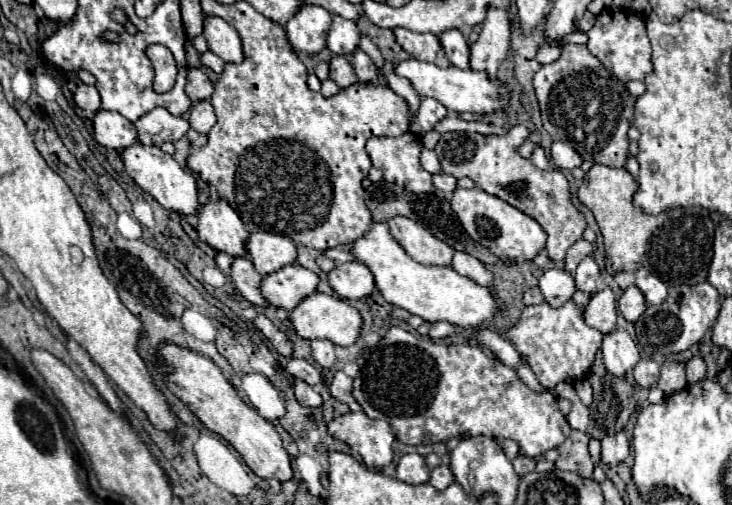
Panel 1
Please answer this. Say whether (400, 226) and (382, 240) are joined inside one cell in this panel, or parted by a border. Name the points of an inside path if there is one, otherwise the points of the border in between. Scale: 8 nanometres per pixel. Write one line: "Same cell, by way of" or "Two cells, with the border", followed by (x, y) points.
Two cells, with the border (387, 222), (394, 239), (402, 245), (404, 251), (412, 259), (423, 264), (451, 266)

